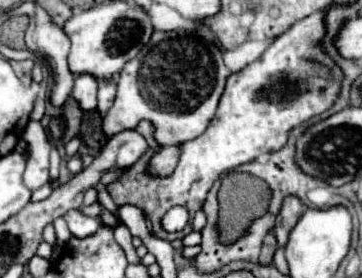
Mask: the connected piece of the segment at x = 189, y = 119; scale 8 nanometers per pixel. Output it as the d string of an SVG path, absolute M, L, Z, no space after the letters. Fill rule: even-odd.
M195 30L155 32L145 48L121 70L115 104L103 118L103 134L113 136L123 130L133 130L139 120L149 120L155 128L153 138L159 152L151 156L147 174L165 178L179 162L179 146L197 138L209 126L229 74L221 50L207 46Z

